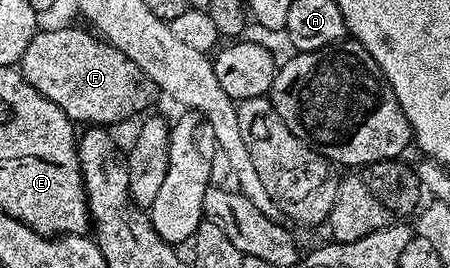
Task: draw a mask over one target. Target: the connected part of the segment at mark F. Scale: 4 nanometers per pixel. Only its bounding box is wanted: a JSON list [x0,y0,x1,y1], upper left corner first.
[19,26,158,126]

